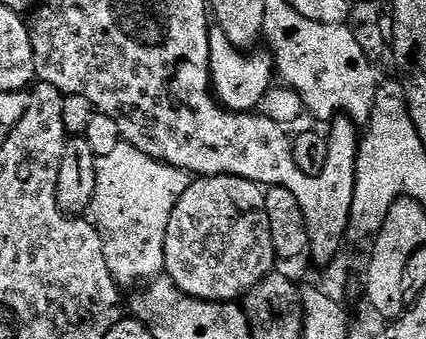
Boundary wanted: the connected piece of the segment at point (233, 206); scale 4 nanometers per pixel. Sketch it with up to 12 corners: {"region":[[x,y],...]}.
{"region":[[195,177],[164,270],[234,304],[275,269],[266,190]]}

